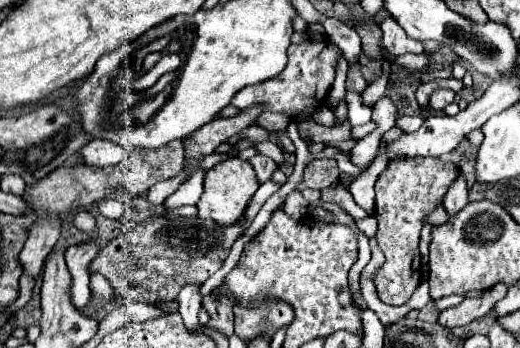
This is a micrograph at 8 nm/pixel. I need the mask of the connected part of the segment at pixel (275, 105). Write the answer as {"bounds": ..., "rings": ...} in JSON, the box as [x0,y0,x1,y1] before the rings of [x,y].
{"bounds":[232,38,338,118],"rings":[[[328,38],[324,42],[304,42],[304,44],[292,44],[288,48],[288,64],[280,72],[280,76],[274,76],[270,80],[264,80],[262,84],[246,86],[242,92],[238,92],[232,100],[232,106],[236,108],[248,108],[252,104],[264,104],[270,112],[288,112],[292,118],[298,116],[300,110],[312,104],[320,104],[334,82],[334,62],[336,62],[338,48]]]}

